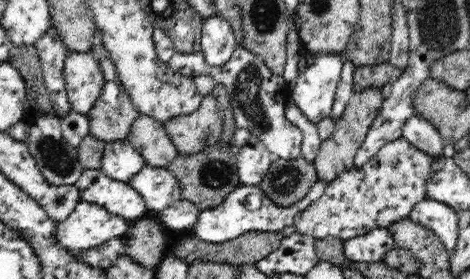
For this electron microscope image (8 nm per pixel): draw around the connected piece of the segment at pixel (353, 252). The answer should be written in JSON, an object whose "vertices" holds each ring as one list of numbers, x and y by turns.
{"vertices":[[376,228,367,234,344,240,344,255,355,262,382,262,387,251,394,247,389,229]]}

